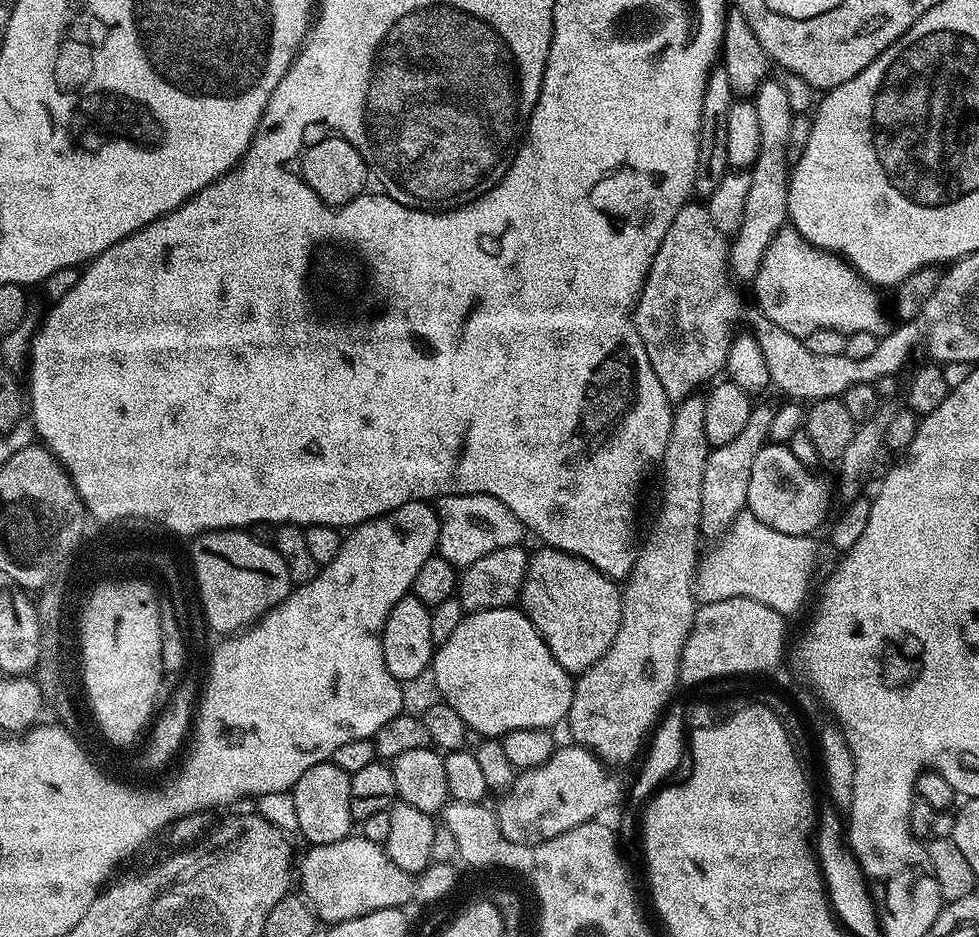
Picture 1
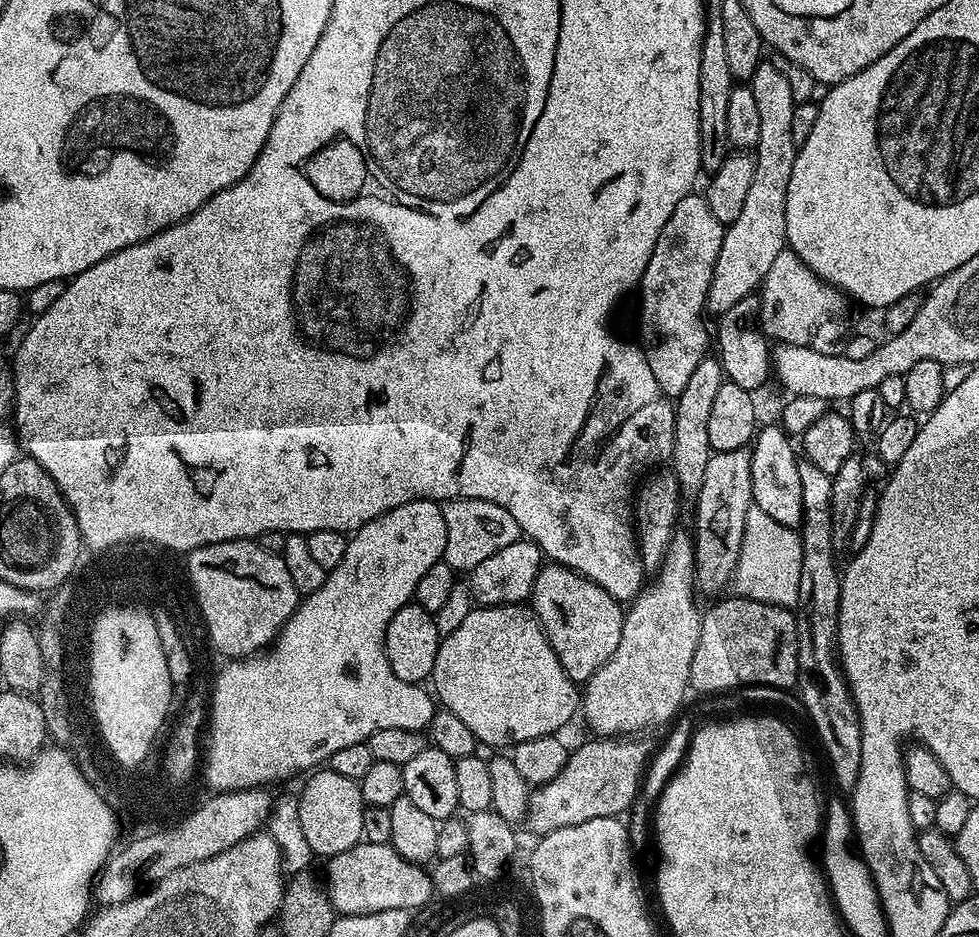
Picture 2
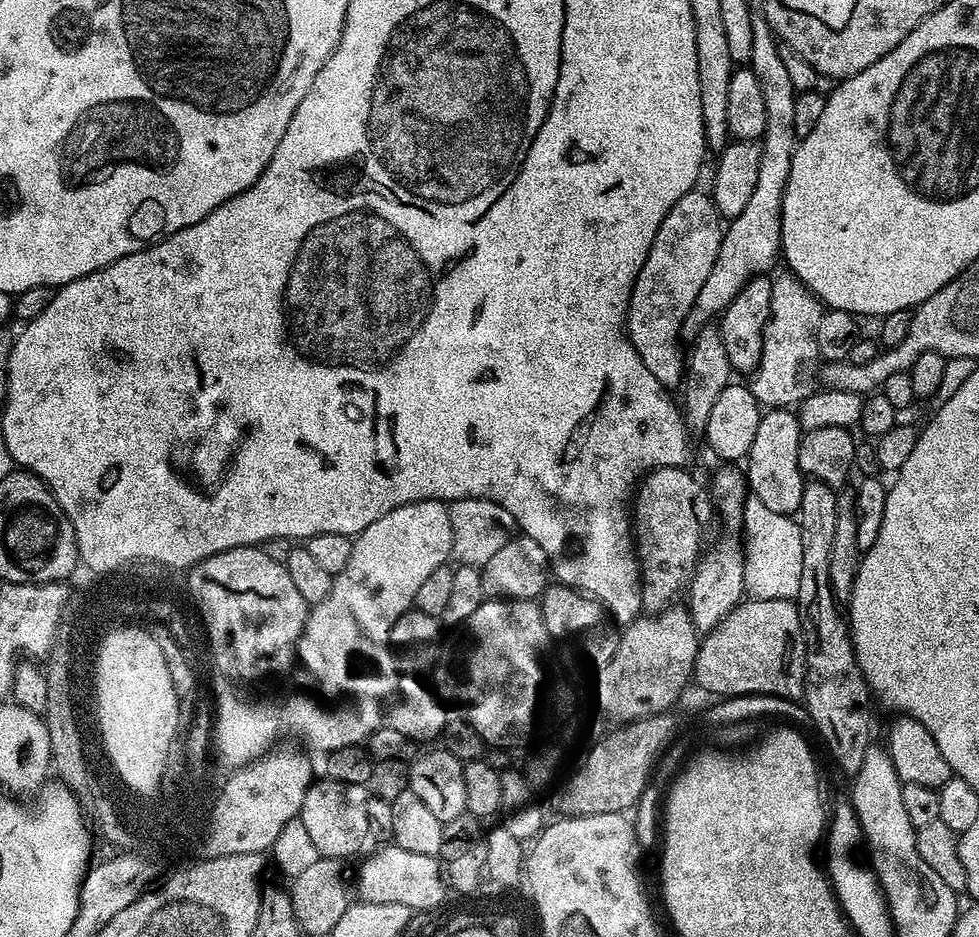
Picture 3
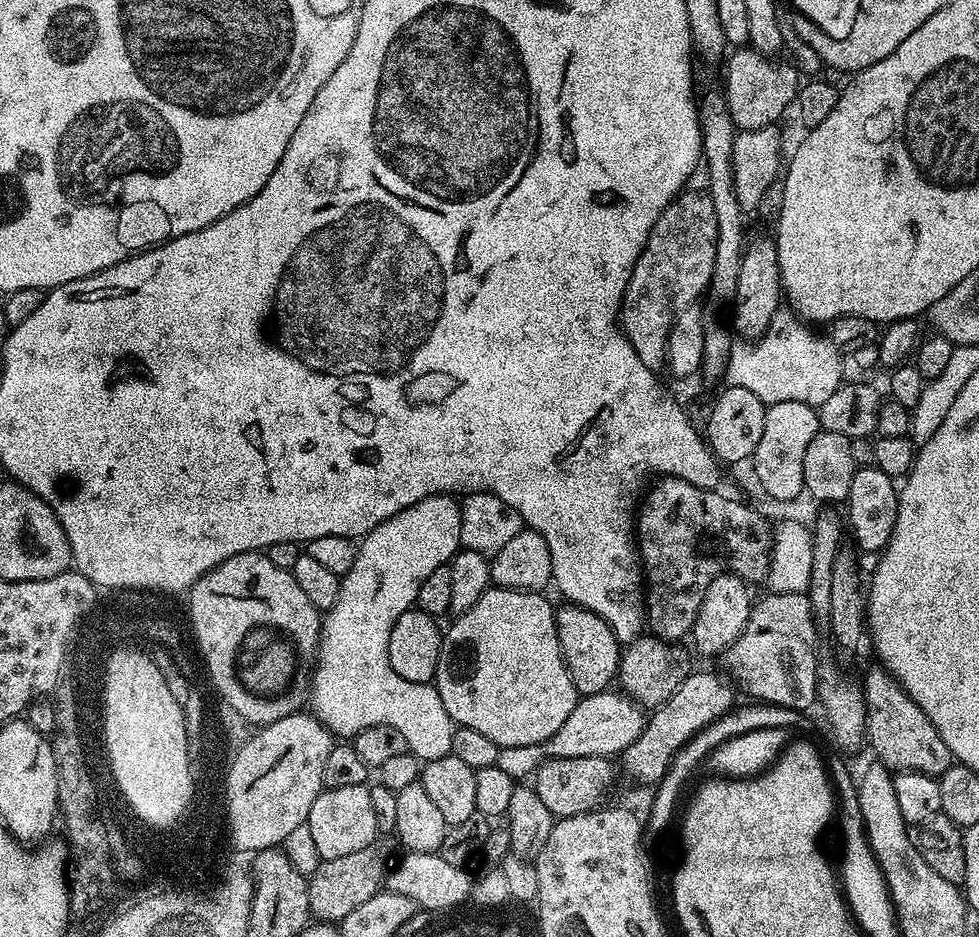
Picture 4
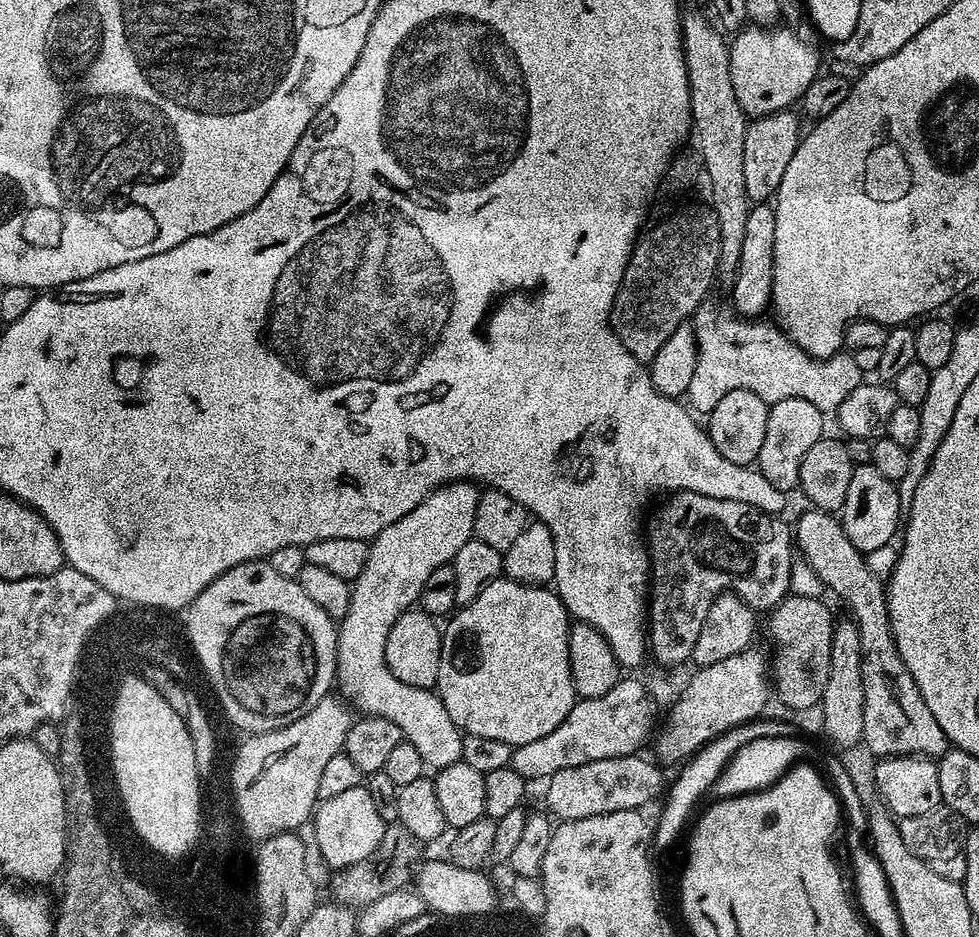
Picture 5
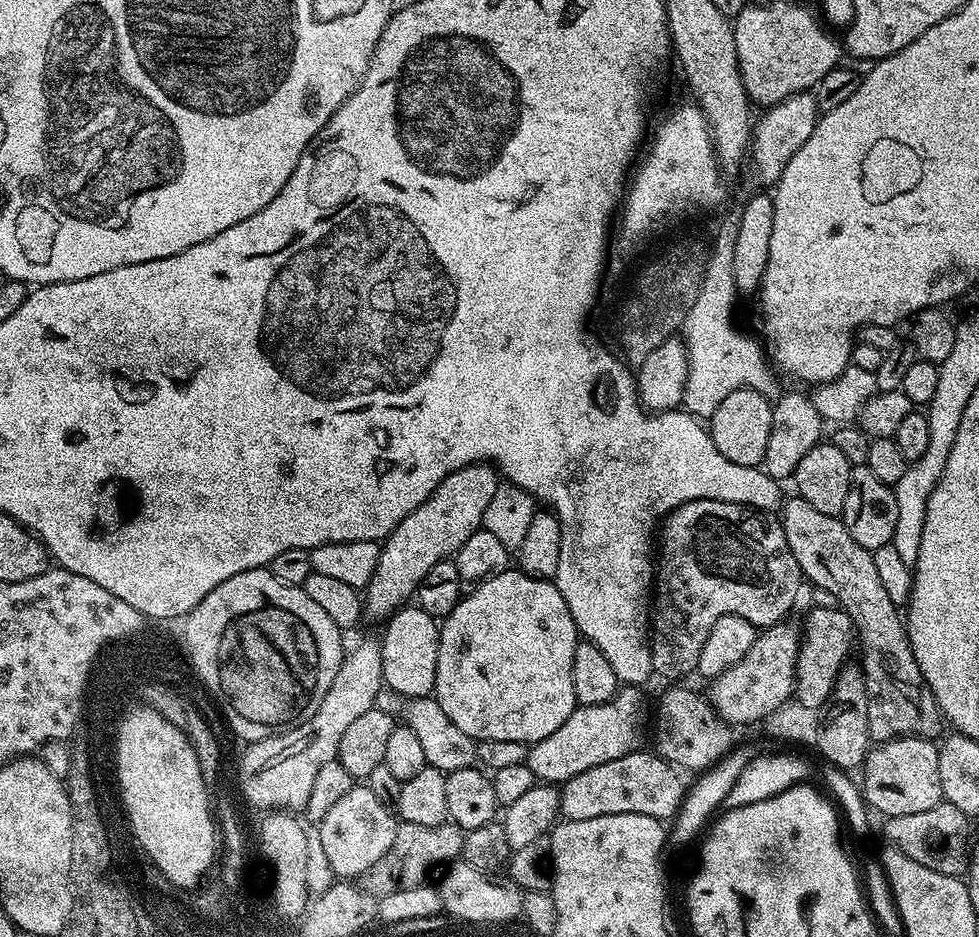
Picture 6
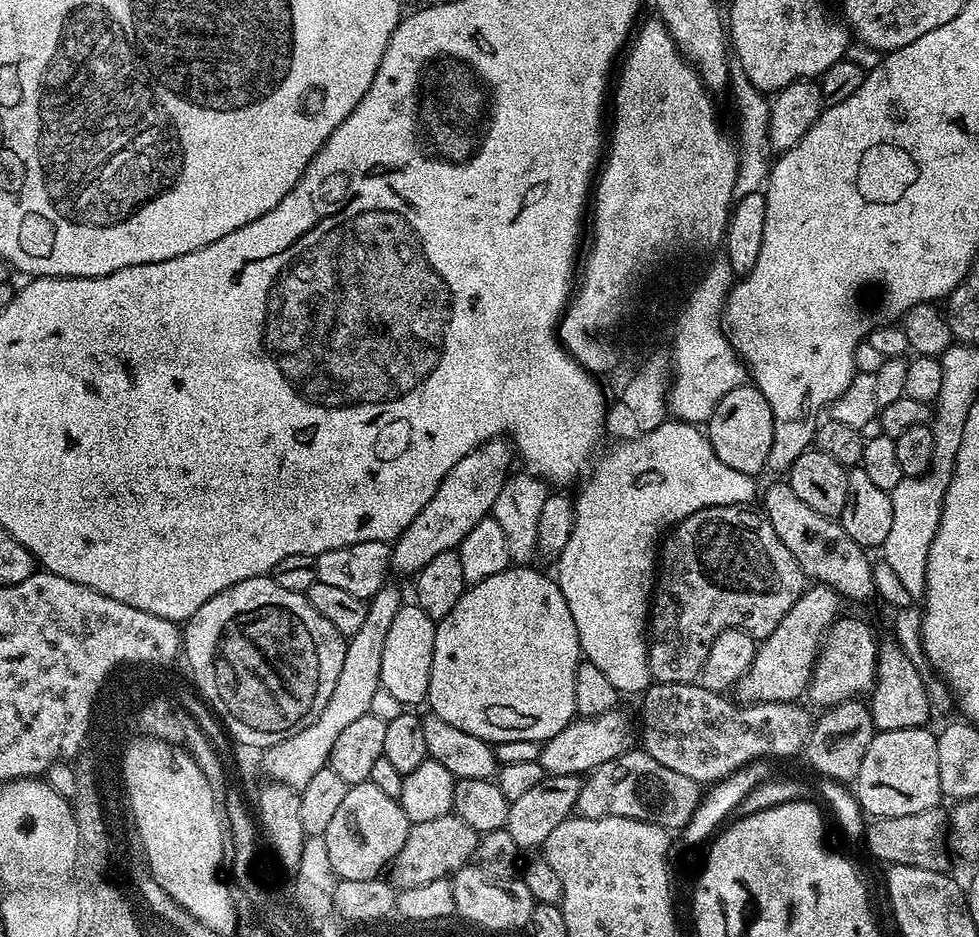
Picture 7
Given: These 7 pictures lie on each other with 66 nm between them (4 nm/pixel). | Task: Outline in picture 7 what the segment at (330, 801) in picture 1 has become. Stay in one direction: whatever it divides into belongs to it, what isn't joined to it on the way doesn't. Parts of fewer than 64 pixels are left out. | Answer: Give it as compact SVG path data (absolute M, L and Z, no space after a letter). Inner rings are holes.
M353 784L323 834L326 851L330 853L330 866L334 866L341 880L375 880L402 850L409 827L410 821L399 800L386 798L373 784Z

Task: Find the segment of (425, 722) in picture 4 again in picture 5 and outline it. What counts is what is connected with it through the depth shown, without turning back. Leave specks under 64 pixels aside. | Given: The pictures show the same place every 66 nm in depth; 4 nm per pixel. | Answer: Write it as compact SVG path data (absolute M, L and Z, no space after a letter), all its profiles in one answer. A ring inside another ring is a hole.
M467 480L444 484L429 492L410 514L390 522L386 530L370 542L368 561L362 574L351 581L352 597L336 634L336 675L338 692L357 713L390 718L404 739L422 757L429 769L439 770L458 762L464 736L446 714L446 706L433 689L406 686L398 682L386 666L384 647L390 638L390 626L400 615L419 601L422 586L438 566L451 564L452 559L474 536L474 514L478 510L481 489Z

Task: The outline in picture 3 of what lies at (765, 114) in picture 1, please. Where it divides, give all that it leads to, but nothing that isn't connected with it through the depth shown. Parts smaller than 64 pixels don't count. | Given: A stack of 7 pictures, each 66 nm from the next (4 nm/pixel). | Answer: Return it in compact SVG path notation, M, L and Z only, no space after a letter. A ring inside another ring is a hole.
M753 11L752 21L754 22L754 50L750 50L750 67L758 78L762 86L762 98L766 98L766 130L760 139L763 150L761 165L758 168L757 185L754 186L753 195L746 202L746 207L741 214L733 217L724 231L722 246L719 247L718 258L715 259L714 266L711 267L710 275L702 284L694 306L687 312L686 318L681 324L681 337L688 342L699 339L702 328L708 322L721 315L737 296L742 286L755 275L767 273L775 260L778 260L781 247L781 202L785 196L785 184L789 181L790 166L793 162L793 154L796 151L798 137L794 130L794 102L798 95L798 87L792 81L792 72L784 65L784 60L780 57L782 53L781 45L772 33L772 28L766 22L763 11Z

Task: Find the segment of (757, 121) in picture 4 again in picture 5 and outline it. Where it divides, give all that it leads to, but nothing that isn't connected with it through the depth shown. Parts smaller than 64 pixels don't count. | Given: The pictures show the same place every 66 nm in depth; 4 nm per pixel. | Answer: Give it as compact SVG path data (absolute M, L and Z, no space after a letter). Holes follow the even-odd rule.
M745 26L731 37L730 82L734 85L738 106L748 118L791 109L806 94L806 86L821 75L820 56L815 46L807 44L796 33L799 31L780 27Z

